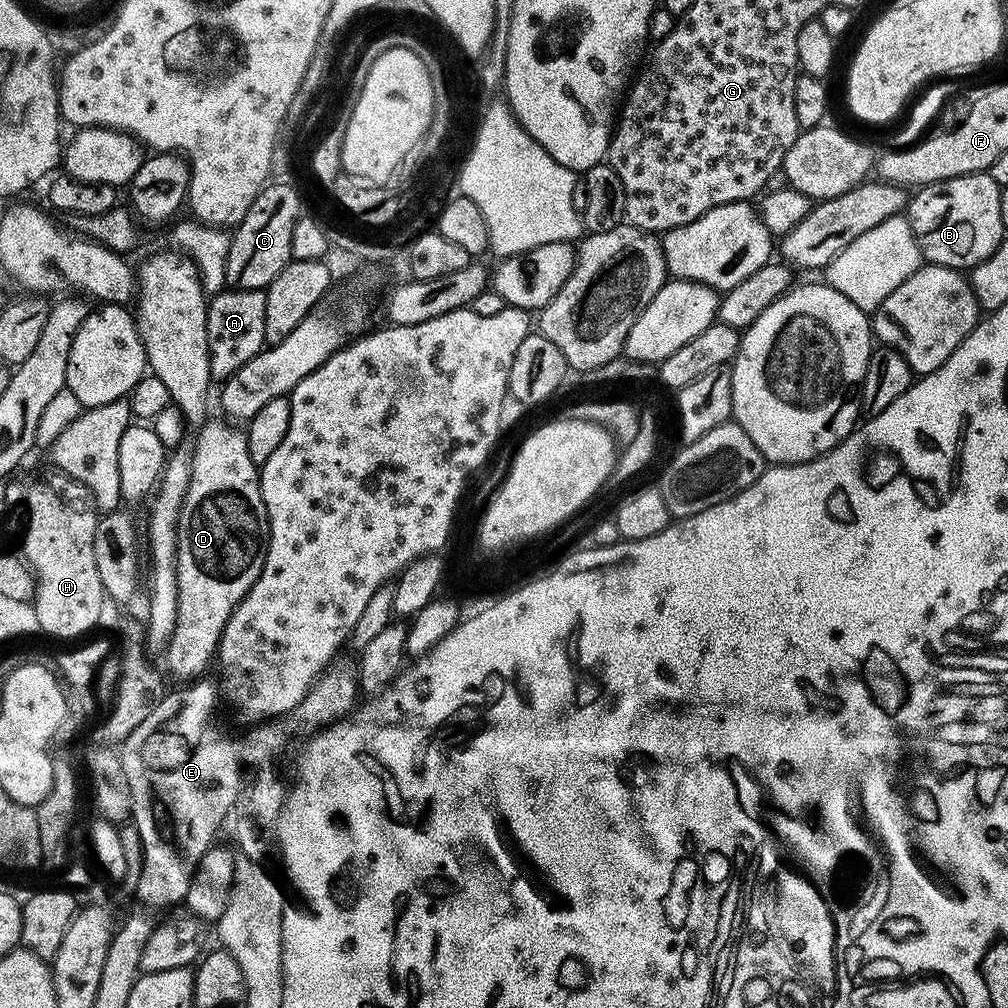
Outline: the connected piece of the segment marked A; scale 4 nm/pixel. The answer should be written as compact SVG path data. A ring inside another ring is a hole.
M223 289L208 303L207 338L213 381L223 382L233 376L250 358L265 347L266 296L263 289Z

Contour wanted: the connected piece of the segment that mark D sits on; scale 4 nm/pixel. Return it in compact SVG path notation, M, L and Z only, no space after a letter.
M223 419L211 420L199 429L201 432L196 438L196 448L191 449L192 473L180 511L176 551L178 618L172 643L166 649L166 657L168 656L168 664L172 667L173 674L181 676L188 680L187 682L203 677L200 675L211 664L213 667L226 622L238 602L248 593L250 586L258 582L258 574L262 574L268 549L268 515L262 502L260 470L250 458L247 435L241 429L239 432L235 423L225 422Z

